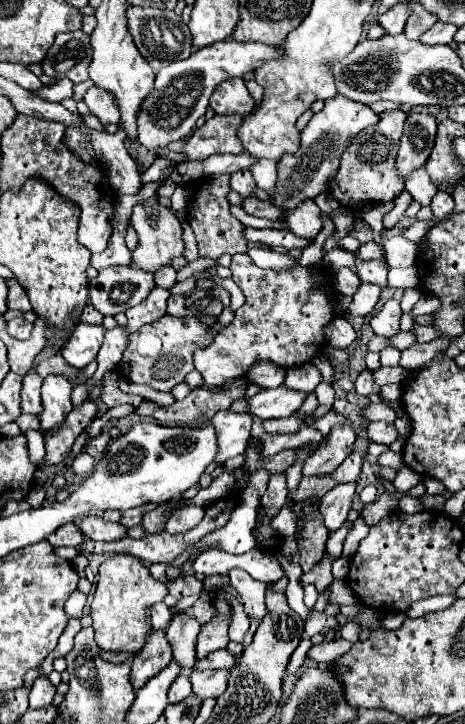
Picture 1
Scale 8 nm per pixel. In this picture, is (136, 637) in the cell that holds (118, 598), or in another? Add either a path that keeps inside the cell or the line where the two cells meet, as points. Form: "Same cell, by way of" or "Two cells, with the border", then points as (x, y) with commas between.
Same cell, by way of (129, 618)

